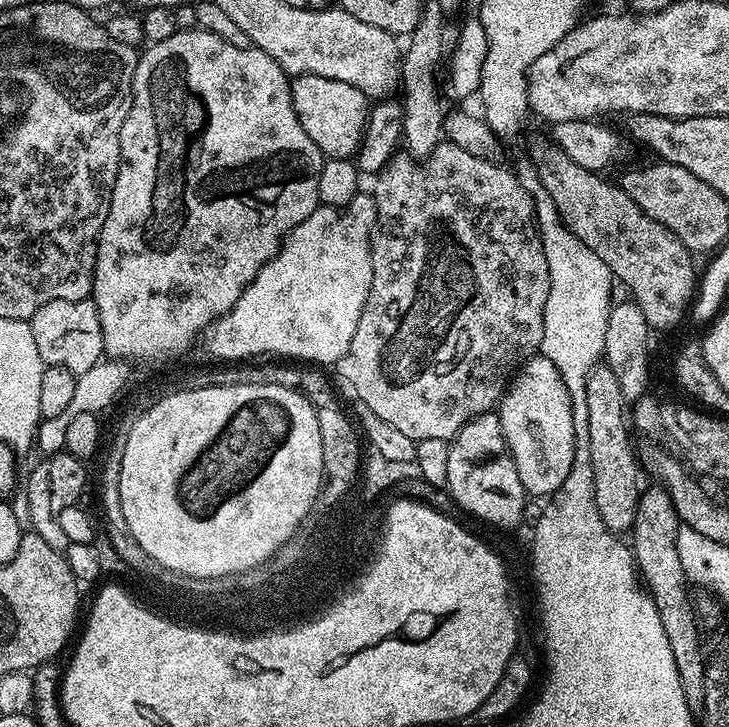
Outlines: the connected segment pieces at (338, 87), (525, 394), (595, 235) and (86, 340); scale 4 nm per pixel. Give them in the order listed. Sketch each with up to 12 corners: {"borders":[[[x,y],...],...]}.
{"borders":[[[318,74],[291,81],[302,130],[330,160],[352,160],[369,97]],[[539,354],[500,398],[508,453],[529,497],[551,497],[574,462],[558,366]],[[534,145],[561,222],[649,329],[685,319],[693,253],[619,183]],[[91,298],[46,302],[30,323],[47,366],[77,377],[105,355]]]}

